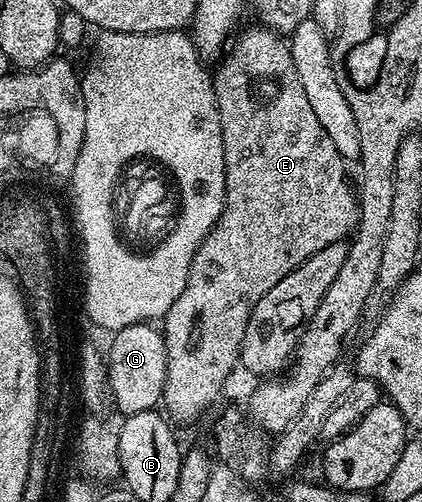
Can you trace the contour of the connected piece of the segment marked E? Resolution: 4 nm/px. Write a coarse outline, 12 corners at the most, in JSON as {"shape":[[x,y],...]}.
{"shape":[[274,28],[213,72],[225,206],[161,320],[197,419],[253,306],[359,223]]}

